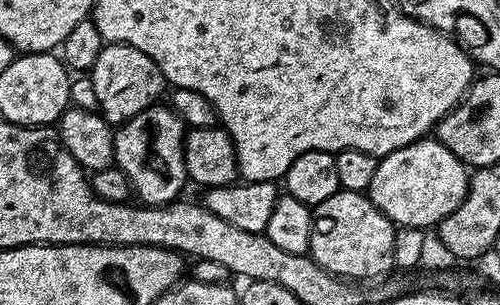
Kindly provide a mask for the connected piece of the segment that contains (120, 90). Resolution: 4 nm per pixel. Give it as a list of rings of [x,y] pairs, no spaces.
[[[104,44],[101,55],[97,55],[90,67],[89,76],[97,97],[98,112],[112,127],[123,125],[133,119],[133,115],[141,115],[141,111],[150,109],[162,98],[159,96],[165,88],[161,67],[157,67],[145,51],[137,51],[132,45]]]

